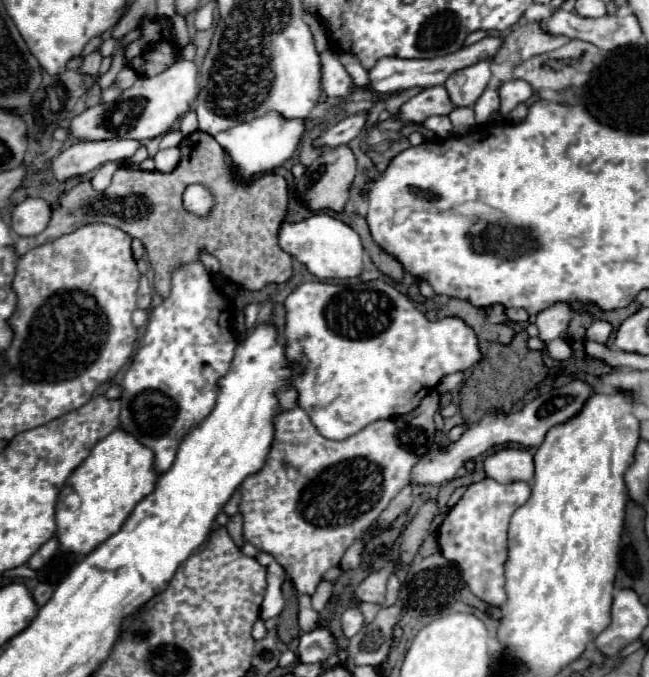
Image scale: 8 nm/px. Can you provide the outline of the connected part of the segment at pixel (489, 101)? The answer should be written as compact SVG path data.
M487 88L481 98L475 102L475 118L479 124L487 122L491 114L495 114L499 110L499 94L495 88Z

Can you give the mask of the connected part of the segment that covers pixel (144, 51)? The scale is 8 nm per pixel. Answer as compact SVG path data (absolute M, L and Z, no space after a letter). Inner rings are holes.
M143 18L139 22L141 36L123 48L125 62L137 76L157 76L177 62L177 44L167 18Z

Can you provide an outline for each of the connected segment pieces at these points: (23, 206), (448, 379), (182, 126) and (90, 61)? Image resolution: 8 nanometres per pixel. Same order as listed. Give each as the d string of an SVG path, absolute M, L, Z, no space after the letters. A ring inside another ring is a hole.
M27 198L11 212L11 230L17 236L35 236L45 230L49 222L49 202L41 198Z
M455 372L455 374L443 376L443 378L439 380L439 384L437 384L437 388L435 388L435 390L437 390L439 394L445 394L445 392L455 390L461 382L463 382L463 372Z
M187 112L181 120L179 120L179 130L183 136L189 136L191 132L197 130L197 116L195 112Z
M93 52L93 54L89 54L89 56L83 60L79 72L81 72L81 74L89 74L89 76L97 76L99 64L101 64L101 54L99 54L99 52Z

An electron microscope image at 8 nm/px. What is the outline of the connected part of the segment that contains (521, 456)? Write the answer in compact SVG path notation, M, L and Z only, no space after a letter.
M503 448L491 456L485 458L483 470L487 478L493 478L495 482L517 482L517 480L533 480L533 456L527 450L515 450L515 448Z

